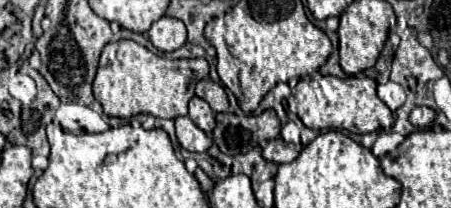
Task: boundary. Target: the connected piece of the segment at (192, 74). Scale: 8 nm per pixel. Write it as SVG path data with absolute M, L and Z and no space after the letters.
M118 40L118 42L108 42L102 50L94 78L94 98L102 104L106 116L130 118L134 114L152 114L156 118L178 118L188 114L188 102L194 98L196 82L204 78L208 78L208 62L204 58L168 60L146 50L134 40Z

